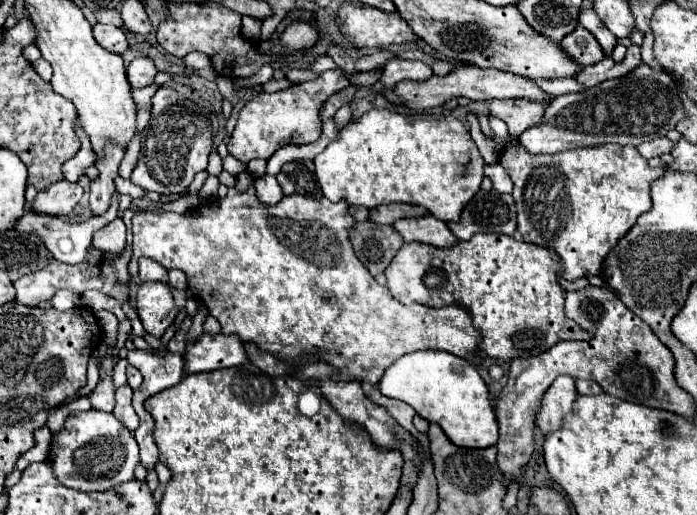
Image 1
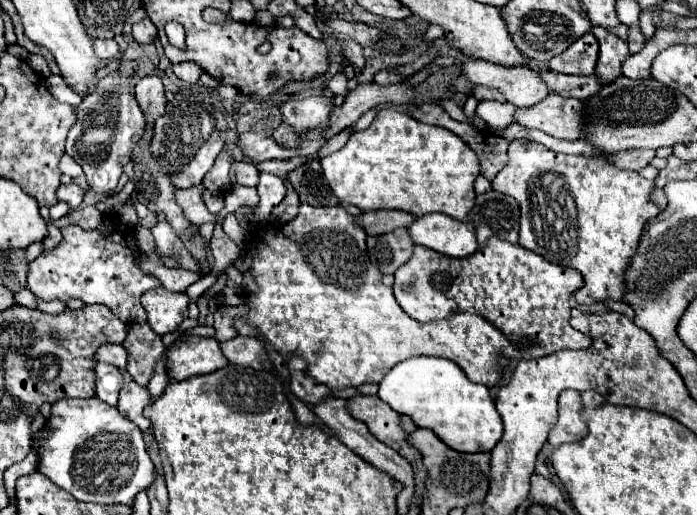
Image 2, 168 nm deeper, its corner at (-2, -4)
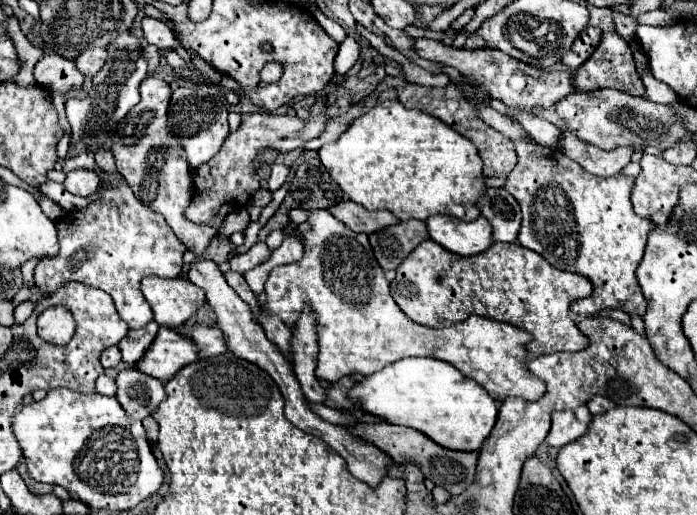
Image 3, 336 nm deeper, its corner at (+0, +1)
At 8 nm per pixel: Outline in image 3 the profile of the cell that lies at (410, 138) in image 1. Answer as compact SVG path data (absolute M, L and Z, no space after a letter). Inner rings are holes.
M398 100L378 102L364 116L356 118L336 142L322 146L318 154L334 182L338 182L350 200L362 204L366 210L384 208L394 212L398 220L426 220L434 214L448 214L460 220L476 220L480 216L476 200L486 184L476 146L442 120L418 110L406 110Z

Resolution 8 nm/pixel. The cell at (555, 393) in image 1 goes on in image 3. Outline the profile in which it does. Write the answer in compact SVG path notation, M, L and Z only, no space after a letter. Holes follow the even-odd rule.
M586 404L574 408L574 410L560 410L552 414L552 430L546 436L546 442L554 448L562 448L564 444L580 438L588 430L592 414L588 412Z

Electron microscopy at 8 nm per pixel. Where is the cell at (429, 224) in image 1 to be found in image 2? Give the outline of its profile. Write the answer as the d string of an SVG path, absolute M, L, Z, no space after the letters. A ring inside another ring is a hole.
M428 213L410 225L416 245L424 245L442 255L460 259L478 249L474 223L462 223L442 213Z

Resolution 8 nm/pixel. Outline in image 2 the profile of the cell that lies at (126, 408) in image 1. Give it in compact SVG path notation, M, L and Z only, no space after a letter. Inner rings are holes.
M130 381L130 383L126 383L126 385L122 387L122 391L120 391L118 411L120 411L126 419L134 421L134 423L146 433L146 431L150 429L150 421L142 415L142 411L144 411L144 407L150 405L150 403L152 403L152 397L150 397L148 387L138 385L136 381Z

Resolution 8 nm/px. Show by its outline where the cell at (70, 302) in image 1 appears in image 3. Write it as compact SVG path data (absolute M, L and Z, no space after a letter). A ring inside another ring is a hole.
M26 300L26 302L18 304L16 310L14 310L14 320L16 322L24 322L34 312L34 308L36 308L36 302L32 302L32 300Z

